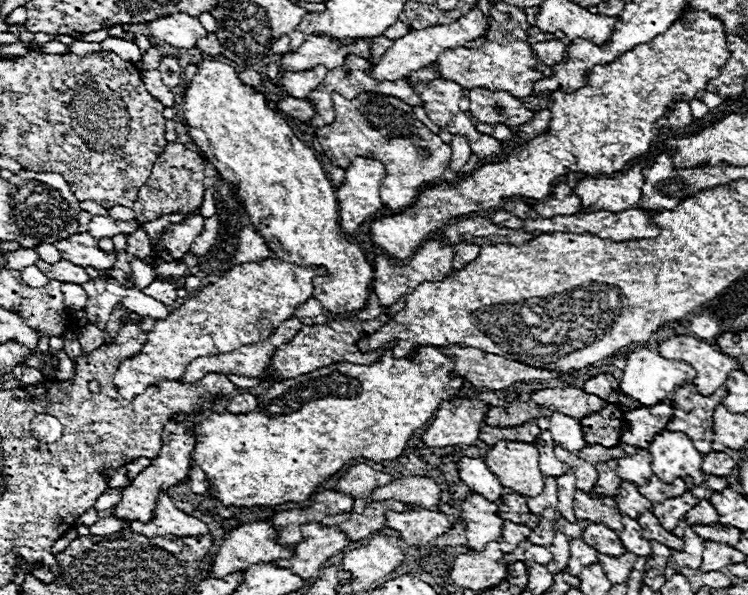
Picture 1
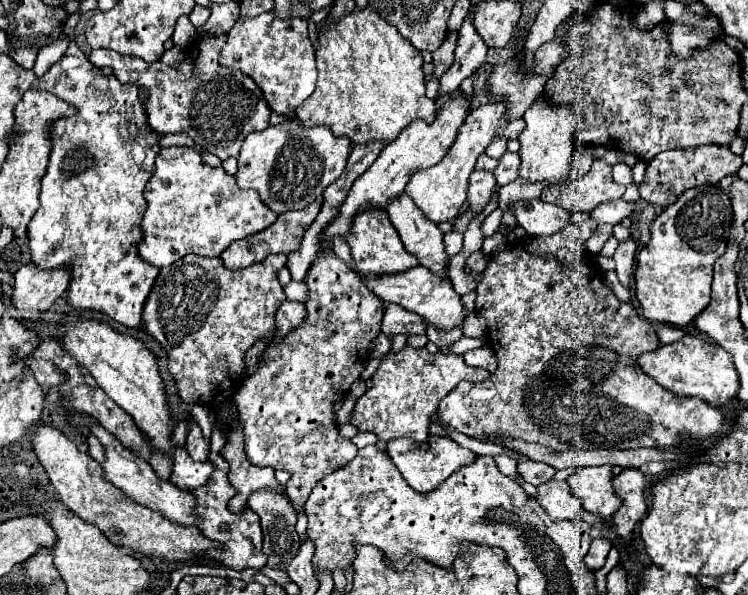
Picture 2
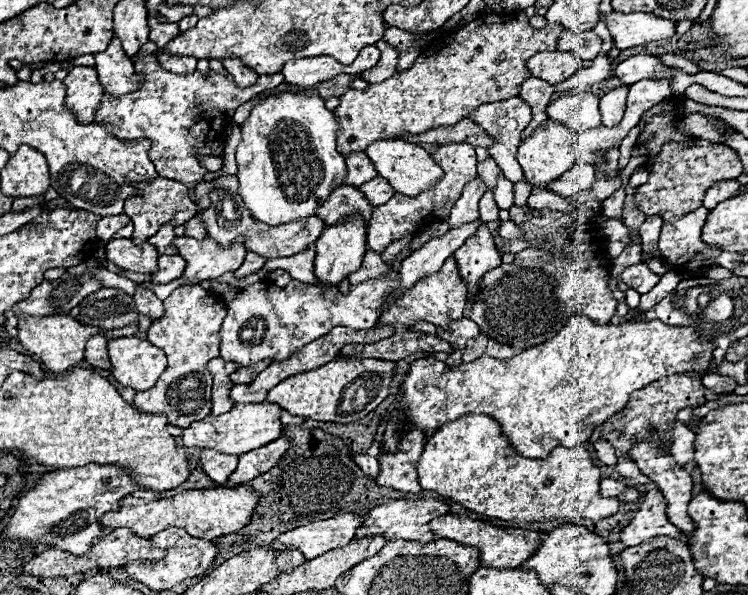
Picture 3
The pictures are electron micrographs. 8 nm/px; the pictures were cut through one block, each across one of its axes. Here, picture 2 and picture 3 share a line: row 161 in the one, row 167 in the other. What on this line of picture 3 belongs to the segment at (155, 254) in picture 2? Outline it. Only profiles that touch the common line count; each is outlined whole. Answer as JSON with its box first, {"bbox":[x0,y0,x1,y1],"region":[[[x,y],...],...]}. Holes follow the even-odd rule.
{"bbox":[96,54,284,200],"region":[[[154,54],[144,56],[136,62],[138,72],[142,72],[144,84],[126,96],[110,98],[104,94],[104,100],[100,102],[100,108],[96,112],[98,122],[106,122],[108,130],[118,136],[120,140],[136,140],[136,138],[148,138],[152,140],[150,160],[154,160],[154,166],[158,170],[158,176],[178,180],[190,188],[190,198],[194,200],[194,184],[202,180],[206,170],[198,164],[196,154],[212,154],[210,148],[214,140],[222,140],[224,128],[230,120],[234,110],[254,98],[256,94],[276,88],[284,82],[284,76],[280,72],[270,76],[260,76],[258,84],[250,88],[238,88],[230,76],[222,76],[218,72],[212,74],[200,74],[192,72],[190,76],[176,76],[162,68],[158,58]]]}

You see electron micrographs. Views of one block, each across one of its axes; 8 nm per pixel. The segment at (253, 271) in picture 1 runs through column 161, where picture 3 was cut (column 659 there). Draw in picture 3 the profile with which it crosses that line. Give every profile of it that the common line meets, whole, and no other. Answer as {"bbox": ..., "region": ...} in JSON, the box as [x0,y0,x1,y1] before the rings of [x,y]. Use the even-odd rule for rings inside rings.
{"bbox":[378,316,712,458],"region":[[[572,316],[562,332],[546,340],[542,346],[534,346],[516,354],[510,362],[500,362],[490,356],[482,356],[474,362],[460,366],[446,366],[436,358],[422,358],[410,364],[408,374],[404,376],[400,390],[404,392],[396,408],[390,410],[384,418],[384,430],[378,438],[378,446],[384,452],[398,452],[402,436],[396,432],[400,420],[396,414],[402,414],[406,426],[416,426],[424,430],[424,436],[432,436],[440,426],[450,424],[468,414],[486,414],[494,418],[514,450],[524,458],[546,458],[556,446],[576,448],[582,442],[590,440],[592,432],[602,426],[610,416],[624,408],[630,400],[630,394],[642,390],[656,382],[658,378],[680,374],[680,372],[698,372],[704,374],[704,368],[712,360],[712,344],[700,342],[698,332],[692,328],[674,328],[662,324],[660,320],[650,322],[624,322],[618,326],[606,324],[598,326],[588,316]]]}

